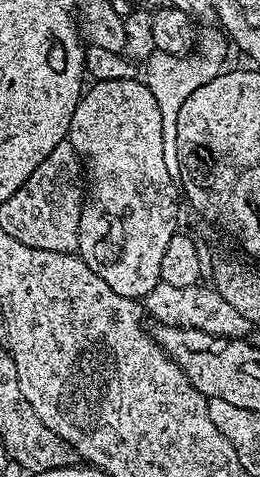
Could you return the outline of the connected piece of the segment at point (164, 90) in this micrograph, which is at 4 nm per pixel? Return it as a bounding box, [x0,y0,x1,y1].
[143,28,231,175]

